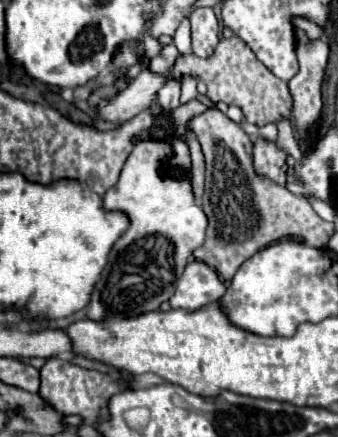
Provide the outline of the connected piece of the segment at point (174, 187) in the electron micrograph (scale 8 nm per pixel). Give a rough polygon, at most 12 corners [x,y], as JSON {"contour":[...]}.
{"contour":[[134,143],[104,209],[130,225],[84,313],[172,297],[208,227],[188,145]]}

